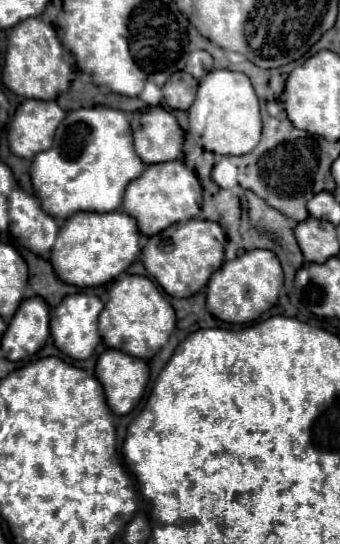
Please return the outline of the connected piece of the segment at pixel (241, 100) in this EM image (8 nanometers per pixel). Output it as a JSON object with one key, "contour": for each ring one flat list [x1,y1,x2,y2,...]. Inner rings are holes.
{"contour":[[211,70,211,74,199,82,195,104,189,108,189,130,209,152,233,156,249,154,261,138,259,100,251,80,243,72]]}

